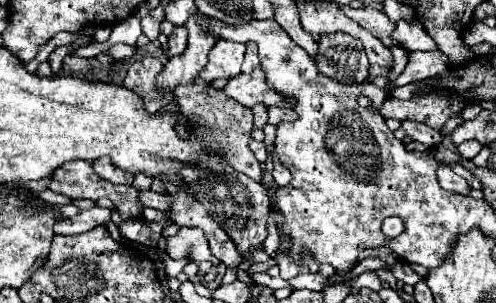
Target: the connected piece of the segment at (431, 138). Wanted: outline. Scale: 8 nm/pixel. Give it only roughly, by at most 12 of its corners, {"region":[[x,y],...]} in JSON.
{"region":[[403,121],[405,133],[423,143],[437,147],[443,141],[441,131],[419,121]]}

